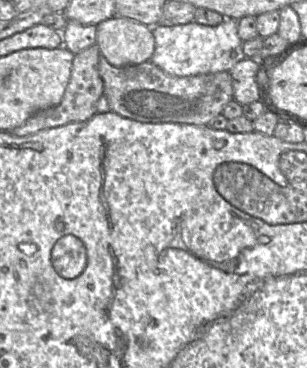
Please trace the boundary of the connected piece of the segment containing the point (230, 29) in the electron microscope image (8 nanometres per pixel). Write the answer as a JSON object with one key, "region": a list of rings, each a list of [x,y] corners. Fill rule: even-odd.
{"region":[[[225,19],[217,26],[205,26],[194,21],[174,26],[157,24],[152,27],[155,50],[150,61],[173,76],[194,76],[230,71],[234,65],[246,58],[237,28],[238,20],[235,19]]]}

